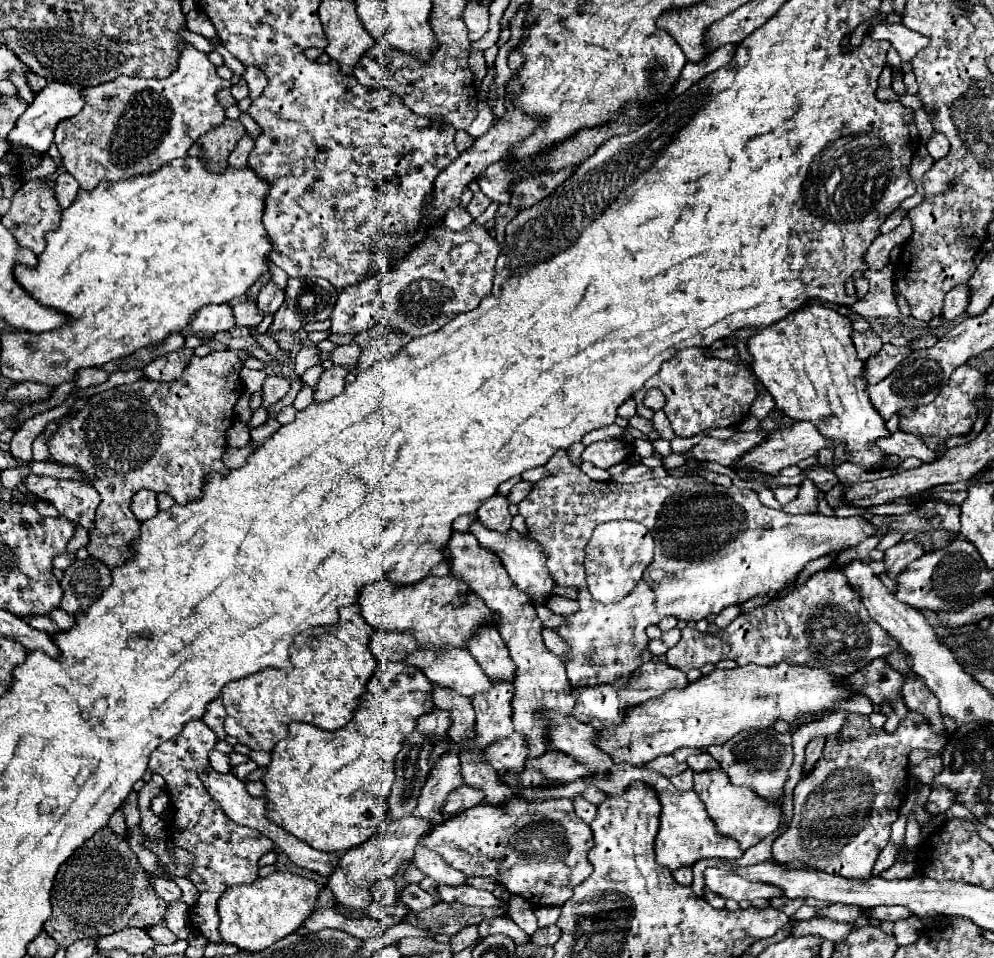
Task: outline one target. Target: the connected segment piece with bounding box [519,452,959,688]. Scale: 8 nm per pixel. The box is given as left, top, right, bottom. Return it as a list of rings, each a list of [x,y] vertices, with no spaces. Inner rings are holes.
[[[557,452],[545,468],[553,474],[541,482],[535,484],[533,492],[525,496],[519,504],[519,514],[525,518],[527,536],[535,542],[539,542],[543,554],[547,556],[547,568],[553,576],[553,580],[559,586],[571,586],[579,590],[579,612],[567,616],[563,624],[555,630],[569,646],[573,642],[573,648],[581,648],[581,652],[589,654],[593,658],[593,668],[623,668],[629,672],[593,672],[593,670],[571,670],[569,652],[561,656],[561,660],[567,666],[567,676],[573,688],[581,686],[597,686],[597,684],[613,684],[625,688],[631,674],[643,664],[641,654],[647,650],[647,634],[645,628],[651,624],[659,624],[665,616],[675,616],[677,620],[703,620],[711,614],[719,614],[727,606],[741,606],[743,602],[755,598],[755,596],[767,596],[777,594],[785,586],[789,586],[797,574],[803,570],[803,566],[809,560],[815,560],[825,554],[839,552],[843,548],[851,548],[861,544],[867,536],[885,536],[889,532],[913,532],[913,530],[945,530],[945,532],[957,532],[959,520],[957,520],[957,506],[953,504],[937,504],[937,502],[925,502],[919,510],[921,512],[937,512],[937,516],[927,522],[915,514],[905,516],[893,516],[895,522],[873,526],[867,518],[853,516],[853,518],[827,518],[821,514],[803,514],[793,516],[779,510],[771,510],[763,506],[753,490],[747,488],[723,488],[717,484],[707,482],[701,476],[683,476],[683,478],[657,478],[657,480],[645,480],[639,484],[619,484],[615,480],[609,482],[595,482],[587,474],[583,474],[573,462],[569,460],[567,452]],[[609,520],[633,520],[643,526],[647,526],[653,532],[655,542],[655,558],[653,566],[645,570],[645,576],[633,592],[621,600],[619,604],[601,606],[593,596],[587,592],[585,584],[585,568],[583,568],[583,552],[585,544],[591,538],[591,532],[595,526],[609,522]]]

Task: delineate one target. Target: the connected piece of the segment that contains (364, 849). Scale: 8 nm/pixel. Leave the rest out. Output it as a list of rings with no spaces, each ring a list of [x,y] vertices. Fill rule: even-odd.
[[[413,816],[401,818],[401,820],[391,822],[385,830],[377,832],[377,836],[373,836],[373,840],[367,840],[365,844],[361,844],[361,848],[353,848],[341,856],[337,872],[333,872],[333,876],[329,876],[329,888],[335,894],[337,904],[345,908],[345,912],[343,912],[345,918],[363,918],[363,910],[369,908],[369,904],[373,900],[371,892],[369,892],[371,884],[375,880],[393,878],[397,874],[397,870],[413,858],[413,848],[427,830],[429,830],[429,824],[419,818],[413,818]]]

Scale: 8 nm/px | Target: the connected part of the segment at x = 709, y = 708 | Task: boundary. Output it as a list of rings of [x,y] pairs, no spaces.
[[[775,664],[775,666],[737,666],[731,670],[711,670],[709,674],[701,676],[697,682],[691,682],[683,690],[669,690],[657,698],[645,700],[637,706],[631,706],[625,714],[625,720],[617,726],[607,726],[599,730],[593,738],[593,744],[601,748],[605,754],[613,758],[615,764],[627,762],[633,766],[643,766],[649,760],[665,754],[673,754],[677,748],[691,746],[697,750],[709,748],[713,744],[721,744],[733,738],[737,732],[747,728],[769,728],[777,720],[797,720],[797,716],[813,716],[813,714],[827,714],[835,710],[835,702],[851,694],[851,690],[843,688],[827,670],[805,668],[805,666],[791,666],[791,664]]]

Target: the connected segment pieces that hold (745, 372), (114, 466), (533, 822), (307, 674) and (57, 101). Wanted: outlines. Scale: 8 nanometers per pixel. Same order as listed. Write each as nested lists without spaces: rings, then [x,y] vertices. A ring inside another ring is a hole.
[[[707,348],[681,350],[673,360],[667,360],[661,366],[657,376],[649,378],[645,386],[633,394],[633,400],[637,402],[637,414],[641,418],[647,418],[649,410],[643,406],[643,396],[651,388],[659,388],[665,394],[667,404],[663,410],[671,422],[671,428],[681,438],[695,436],[705,428],[741,424],[749,414],[753,400],[757,398],[757,388],[751,376],[751,368],[745,362],[733,364],[719,360],[715,356],[707,356]]]
[[[221,350],[211,352],[205,358],[193,356],[185,366],[183,374],[171,382],[157,382],[149,378],[141,378],[133,384],[123,384],[111,388],[107,392],[91,396],[85,408],[79,410],[73,418],[61,418],[57,432],[49,438],[49,460],[77,468],[83,478],[99,492],[101,504],[95,512],[95,524],[89,530],[87,550],[91,556],[105,560],[109,568],[123,564],[131,552],[129,544],[137,538],[139,526],[133,526],[133,514],[129,510],[131,496],[137,490],[165,492],[177,504],[187,504],[201,496],[203,478],[209,472],[227,474],[229,468],[223,464],[221,456],[225,452],[225,432],[233,426],[233,406],[237,398],[243,394],[243,386],[239,380],[239,372],[243,368],[243,360],[247,358],[247,350]]]
[[[513,792],[503,804],[483,802],[445,820],[433,832],[425,834],[421,842],[449,864],[459,864],[459,872],[465,876],[489,876],[503,884],[511,894],[523,896],[533,906],[563,906],[573,896],[573,888],[593,872],[593,866],[587,860],[587,852],[593,848],[593,832],[575,814],[573,802],[567,798],[529,802],[521,798],[519,792]]]
[[[355,604],[339,610],[337,624],[301,632],[289,648],[291,670],[267,668],[243,680],[229,682],[223,688],[221,698],[227,712],[223,722],[225,732],[251,750],[271,752],[273,746],[287,736],[291,722],[307,722],[321,730],[339,730],[345,726],[377,666],[369,650],[371,632],[371,626],[365,624]]]
[[[49,82],[37,96],[35,100],[29,104],[29,108],[25,110],[25,114],[21,114],[15,122],[15,128],[7,134],[7,142],[9,146],[19,146],[19,148],[33,148],[35,152],[45,154],[53,142],[53,130],[55,126],[69,118],[75,116],[77,112],[81,112],[83,108],[83,100],[81,100],[81,90],[83,88],[73,88],[69,84],[57,84],[57,82]]]

